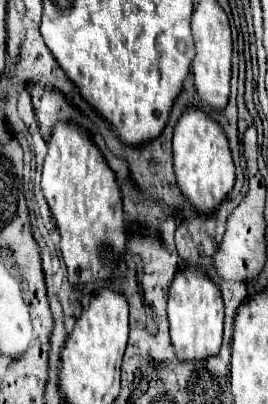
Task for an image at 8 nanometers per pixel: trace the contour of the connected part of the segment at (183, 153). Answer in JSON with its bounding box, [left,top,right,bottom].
[172,107,236,213]

